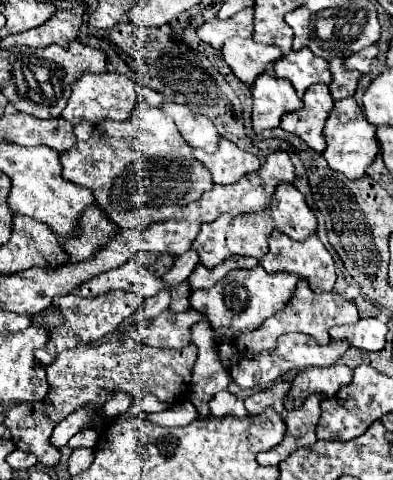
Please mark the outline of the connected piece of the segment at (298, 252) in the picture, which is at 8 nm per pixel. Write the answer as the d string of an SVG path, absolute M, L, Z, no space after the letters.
M272 231L270 233L270 249L266 253L266 257L260 261L260 265L268 271L268 273L278 273L278 271L286 271L286 273L294 273L300 279L306 279L310 283L310 289L316 293L324 293L324 291L332 291L334 283L336 283L336 265L332 255L326 251L326 247L322 245L322 241L312 235L306 241L298 243L290 237L286 237L282 231Z

